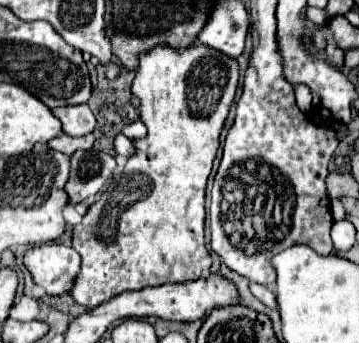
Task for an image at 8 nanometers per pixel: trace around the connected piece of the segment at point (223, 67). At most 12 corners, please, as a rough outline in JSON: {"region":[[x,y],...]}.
{"region":[[140,55],[148,135],[72,247],[70,295],[210,275],[206,181],[238,61]]}

